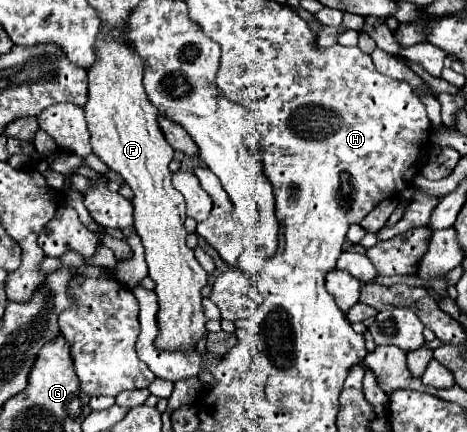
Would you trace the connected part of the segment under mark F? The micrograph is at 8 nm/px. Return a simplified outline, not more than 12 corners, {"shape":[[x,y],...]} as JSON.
{"shape":[[98,41],[90,145],[134,191],[156,345],[206,333],[174,149],[128,43]]}

